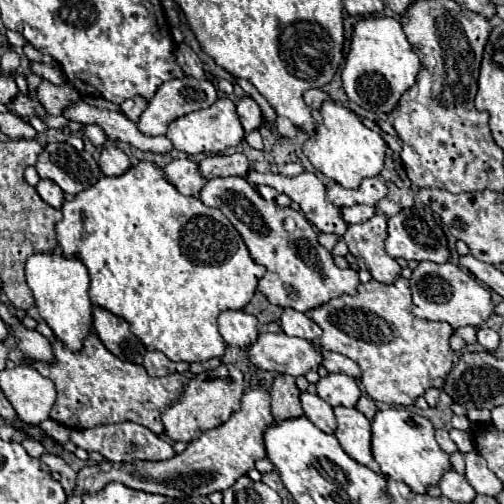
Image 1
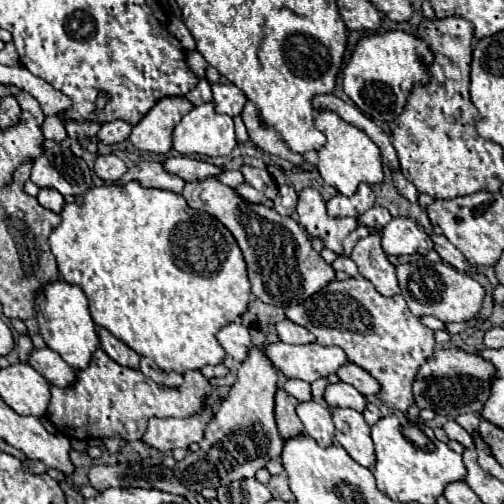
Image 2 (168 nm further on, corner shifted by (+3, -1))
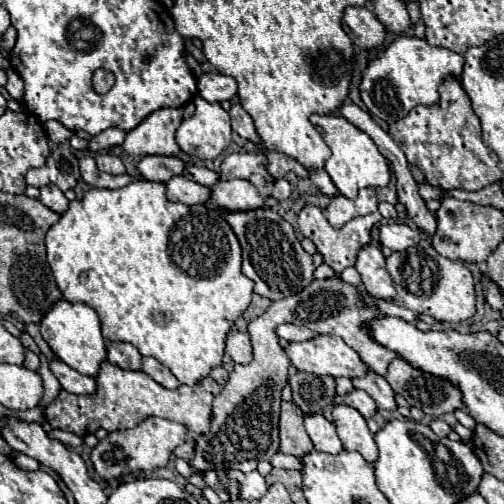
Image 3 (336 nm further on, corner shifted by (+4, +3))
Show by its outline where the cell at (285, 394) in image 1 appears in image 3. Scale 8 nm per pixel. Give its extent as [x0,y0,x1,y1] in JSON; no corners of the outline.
[279,401,313,457]

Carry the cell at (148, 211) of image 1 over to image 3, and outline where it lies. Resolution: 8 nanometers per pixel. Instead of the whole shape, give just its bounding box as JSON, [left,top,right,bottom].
[47,181,253,385]

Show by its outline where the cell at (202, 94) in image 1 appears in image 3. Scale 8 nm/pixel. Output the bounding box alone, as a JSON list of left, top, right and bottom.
[123,107,183,155]

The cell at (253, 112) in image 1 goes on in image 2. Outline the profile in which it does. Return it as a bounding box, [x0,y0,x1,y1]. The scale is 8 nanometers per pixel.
[212,83,246,115]

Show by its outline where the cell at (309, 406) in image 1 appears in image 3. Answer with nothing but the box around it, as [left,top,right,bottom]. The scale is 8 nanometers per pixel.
[305,413,343,453]

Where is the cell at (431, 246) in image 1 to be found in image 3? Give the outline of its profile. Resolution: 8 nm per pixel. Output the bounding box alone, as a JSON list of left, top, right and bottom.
[379,223,421,251]

